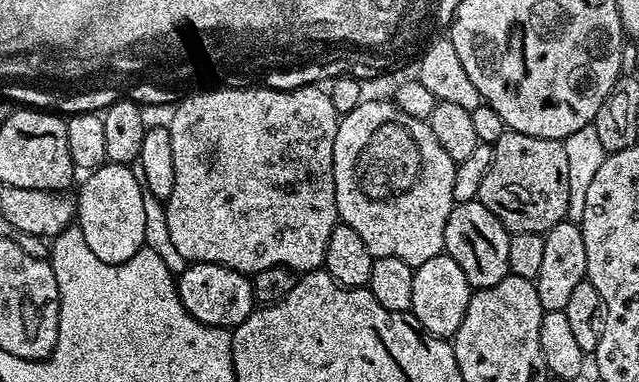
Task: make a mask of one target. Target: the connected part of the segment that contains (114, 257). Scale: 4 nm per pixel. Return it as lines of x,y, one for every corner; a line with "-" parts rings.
104,162
100,168
86,173
79,196
75,200
77,227
85,234
89,250
101,258
101,262
123,264
143,245
145,238
144,187
134,167

